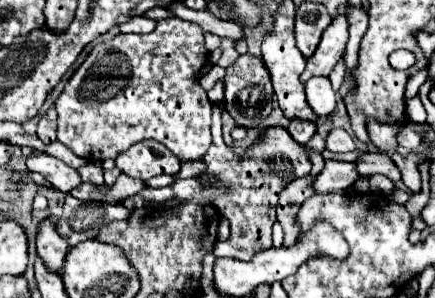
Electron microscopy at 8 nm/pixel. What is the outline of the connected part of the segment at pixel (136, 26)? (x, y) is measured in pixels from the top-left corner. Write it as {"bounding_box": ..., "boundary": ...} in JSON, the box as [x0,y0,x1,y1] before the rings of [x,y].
{"bounding_box":[119,16,155,34],"boundary":[[[133,16],[133,20],[125,22],[119,26],[119,32],[137,32],[137,34],[147,34],[155,28],[155,20],[149,20],[145,16]]]}

